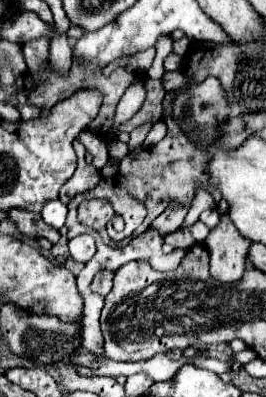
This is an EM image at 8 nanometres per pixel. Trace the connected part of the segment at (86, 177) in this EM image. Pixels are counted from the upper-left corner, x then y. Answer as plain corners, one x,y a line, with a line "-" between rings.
74,140
73,147
78,157
77,168
73,177
61,187
61,195
59,199
63,199
63,203
67,205
77,193
85,193
85,191
91,191
95,189
95,185
99,183
101,179
101,173
93,167
92,164
86,162
86,148
78,140

